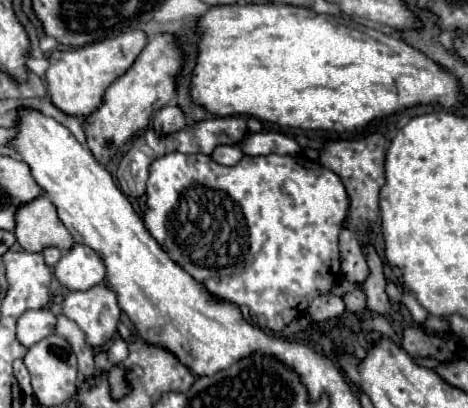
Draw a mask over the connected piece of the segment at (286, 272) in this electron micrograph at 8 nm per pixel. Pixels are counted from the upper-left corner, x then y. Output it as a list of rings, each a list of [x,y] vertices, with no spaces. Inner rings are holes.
[[[168,153],[152,161],[148,177],[148,209],[144,225],[160,247],[200,281],[212,295],[248,305],[262,329],[280,333],[290,321],[306,315],[310,303],[342,281],[338,233],[348,215],[348,193],[340,177],[306,155],[246,155],[238,165],[224,167],[208,155]]]

